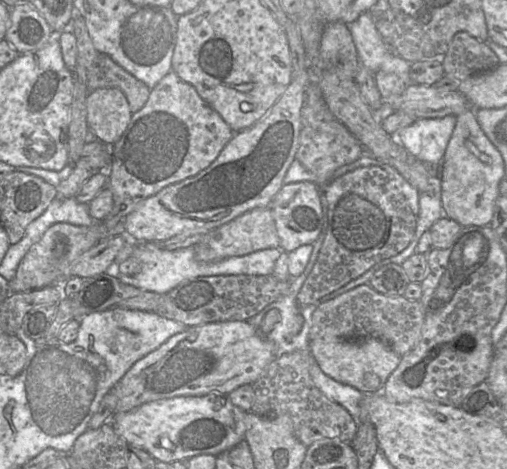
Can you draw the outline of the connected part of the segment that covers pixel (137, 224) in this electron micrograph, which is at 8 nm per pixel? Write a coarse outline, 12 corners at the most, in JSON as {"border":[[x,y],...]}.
{"border":[[306,67],[197,175],[125,217],[137,242],[268,207],[295,160]]}

